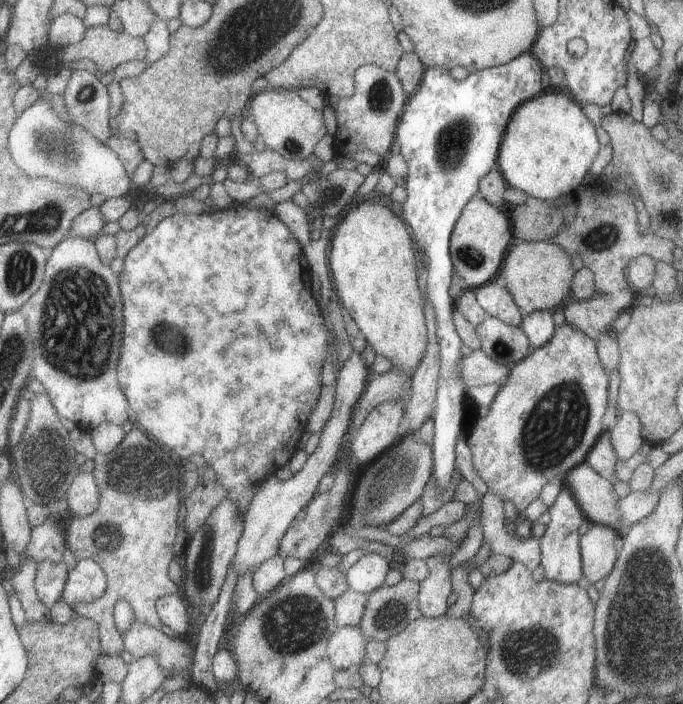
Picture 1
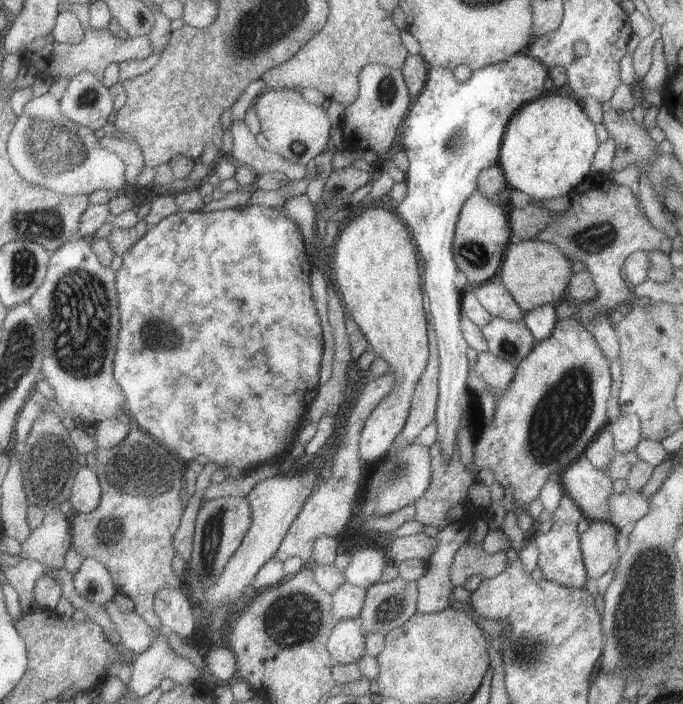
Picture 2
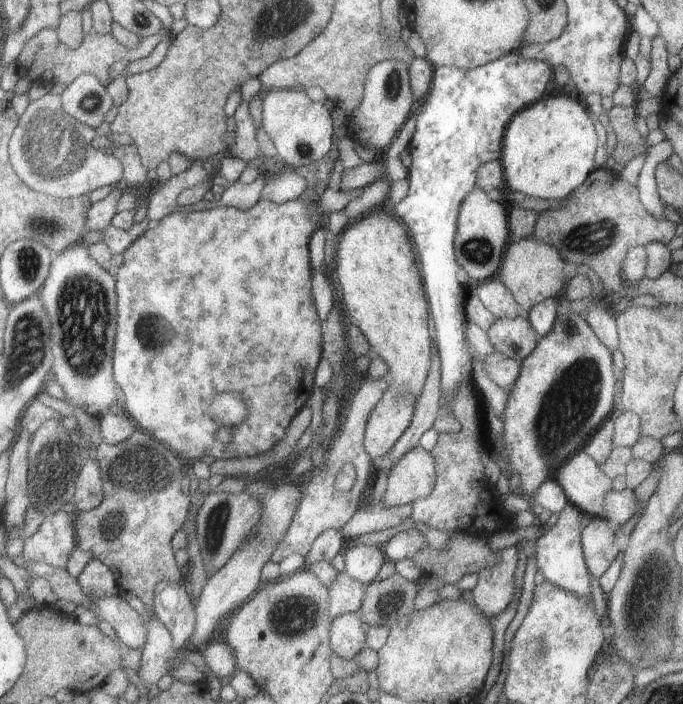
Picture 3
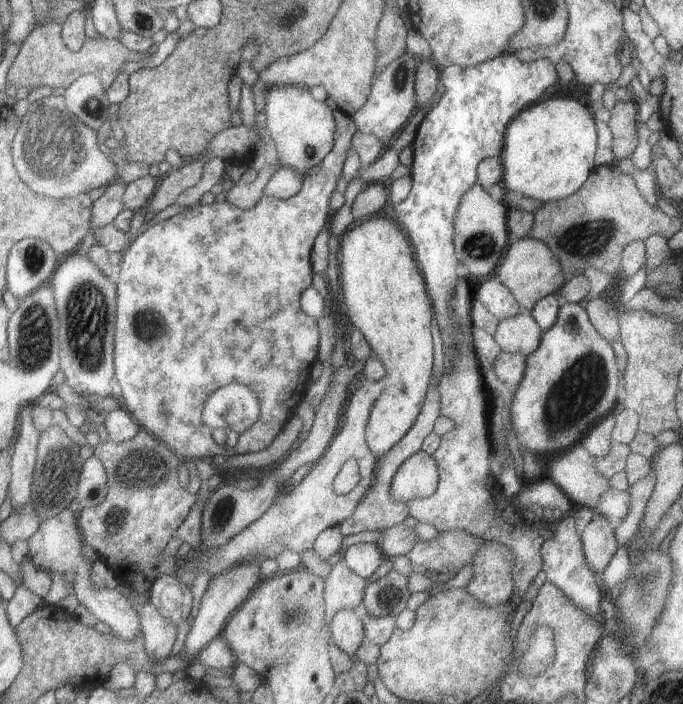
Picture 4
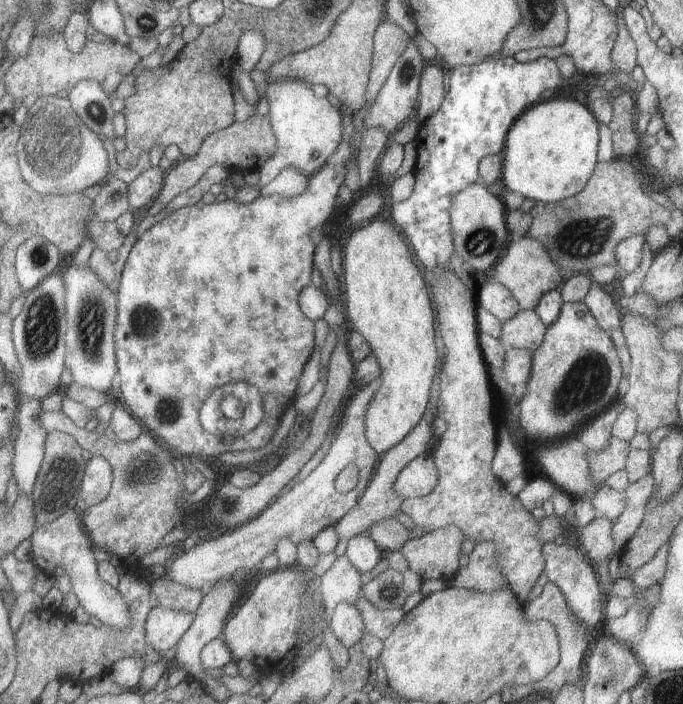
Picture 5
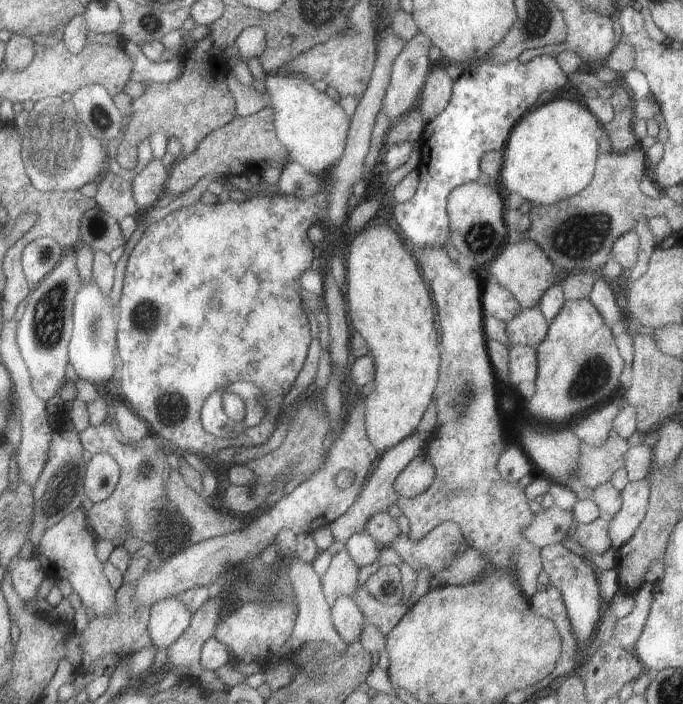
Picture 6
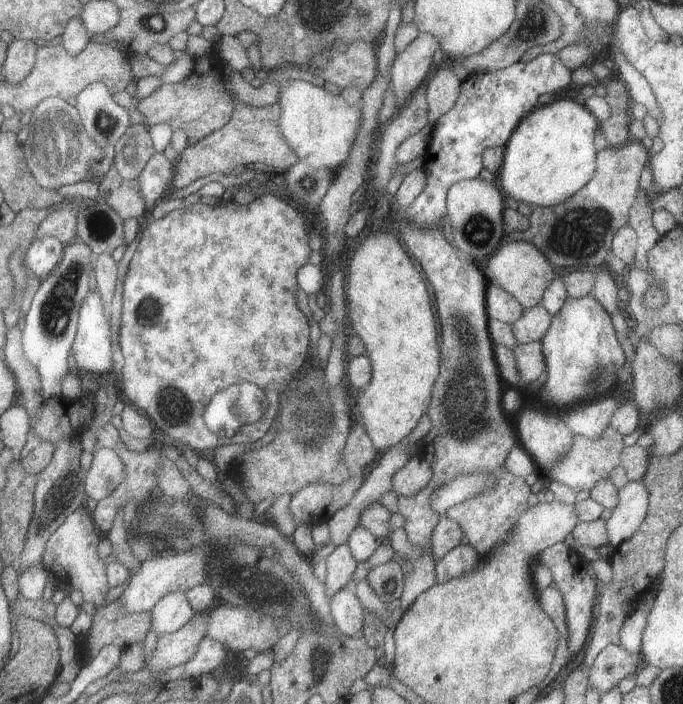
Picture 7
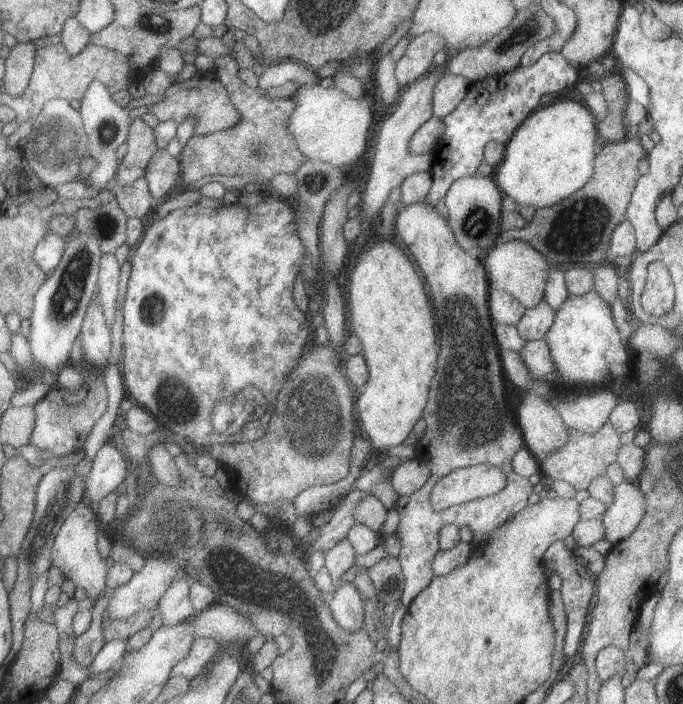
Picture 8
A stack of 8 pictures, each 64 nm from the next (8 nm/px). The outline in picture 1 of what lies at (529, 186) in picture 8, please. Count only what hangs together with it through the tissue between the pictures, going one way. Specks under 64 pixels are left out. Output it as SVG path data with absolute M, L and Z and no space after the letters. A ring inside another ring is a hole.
M543 92L513 112L499 148L497 170L509 188L517 188L529 198L555 200L563 194L575 194L591 160L599 154L599 146L595 126L587 120L581 104L559 92Z

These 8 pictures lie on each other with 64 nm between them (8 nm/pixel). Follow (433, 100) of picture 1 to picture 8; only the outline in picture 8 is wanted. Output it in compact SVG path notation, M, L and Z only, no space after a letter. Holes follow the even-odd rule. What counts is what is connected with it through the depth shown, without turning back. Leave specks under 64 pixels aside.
M559 52L543 54L531 68L515 68L503 76L487 78L483 82L475 82L469 86L465 98L457 104L457 108L443 118L445 132L433 150L433 166L431 178L433 186L425 196L425 202L437 204L445 198L449 186L455 180L475 176L481 162L483 150L487 142L501 142L507 144L513 132L521 126L521 122L539 108L539 98L549 92L559 92L563 88L571 88L581 80L581 70L571 66L571 62L561 56Z

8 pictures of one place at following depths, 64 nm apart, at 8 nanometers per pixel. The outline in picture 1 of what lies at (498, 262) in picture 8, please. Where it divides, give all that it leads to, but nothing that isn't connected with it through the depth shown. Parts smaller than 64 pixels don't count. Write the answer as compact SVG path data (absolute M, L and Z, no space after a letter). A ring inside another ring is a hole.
M551 240L523 242L517 246L511 246L497 272L497 280L513 296L523 316L529 316L535 310L541 312L541 310L563 308L571 300L573 276L575 272L571 266L571 256Z

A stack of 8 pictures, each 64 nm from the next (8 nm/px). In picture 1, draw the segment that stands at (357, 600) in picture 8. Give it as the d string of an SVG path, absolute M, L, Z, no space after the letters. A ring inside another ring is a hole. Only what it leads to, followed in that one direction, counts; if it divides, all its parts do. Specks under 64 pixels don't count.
M341 626L327 642L327 656L335 670L361 666L367 660L367 638L359 626Z

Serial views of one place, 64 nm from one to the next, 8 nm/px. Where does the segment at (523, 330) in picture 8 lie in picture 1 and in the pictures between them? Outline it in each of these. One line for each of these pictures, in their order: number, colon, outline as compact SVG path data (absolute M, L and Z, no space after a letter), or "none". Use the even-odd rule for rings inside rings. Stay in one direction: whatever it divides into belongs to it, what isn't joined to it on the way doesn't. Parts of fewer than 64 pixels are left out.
1: M497 318L483 320L477 328L481 350L503 366L515 366L531 352L531 342L521 326L509 326Z
2: M493 318L487 326L481 328L481 334L485 336L491 354L515 366L533 350L537 342L523 320L507 322L501 318Z
3: M501 318L495 320L493 326L487 330L487 336L491 344L495 346L495 352L501 352L509 358L517 358L523 362L537 346L539 336L529 324L527 318Z
4: M521 310L521 314L499 322L493 334L493 340L501 346L503 352L521 352L529 356L539 348L541 336L543 336L543 330L539 328L531 312Z
5: M519 310L511 320L503 322L501 344L503 348L525 348L535 352L545 338L547 326L535 310Z
6: M523 308L513 320L507 322L511 346L539 346L545 340L547 330L549 322L539 308Z
7: M543 304L535 308L527 308L521 312L521 316L511 324L511 330L515 332L515 338L519 344L535 344L541 342L545 332L551 326L551 314L545 310Z

